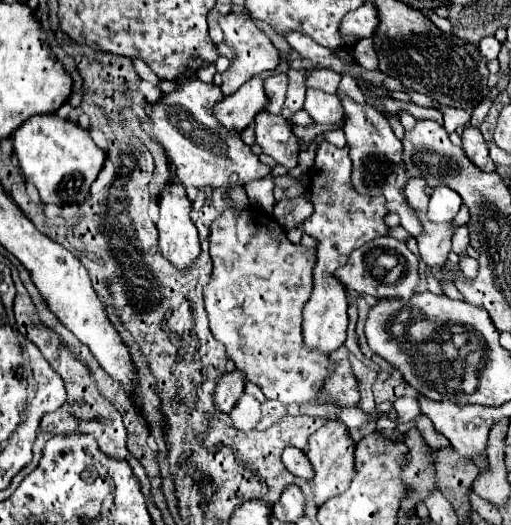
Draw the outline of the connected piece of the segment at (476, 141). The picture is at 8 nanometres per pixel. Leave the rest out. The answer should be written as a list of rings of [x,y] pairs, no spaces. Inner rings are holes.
[[[468,127],[462,133],[462,147],[464,147],[466,155],[470,157],[470,161],[474,161],[474,165],[478,165],[482,171],[494,171],[494,163],[488,155],[486,141],[478,127]]]

